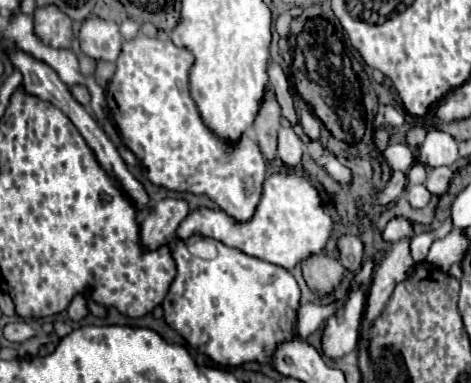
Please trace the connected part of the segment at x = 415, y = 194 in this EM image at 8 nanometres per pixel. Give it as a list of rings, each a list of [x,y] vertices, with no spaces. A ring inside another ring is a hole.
[[[422,184],[410,186],[406,190],[406,198],[408,198],[408,202],[410,202],[412,208],[424,208],[430,202],[430,194],[428,194],[428,190]]]

